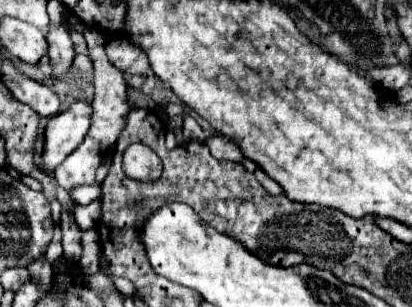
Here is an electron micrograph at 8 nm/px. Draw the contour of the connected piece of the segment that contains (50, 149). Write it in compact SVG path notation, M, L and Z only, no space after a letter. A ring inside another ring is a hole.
M77 101L67 111L49 119L43 151L47 169L55 169L85 139L91 127L91 109L91 103Z

